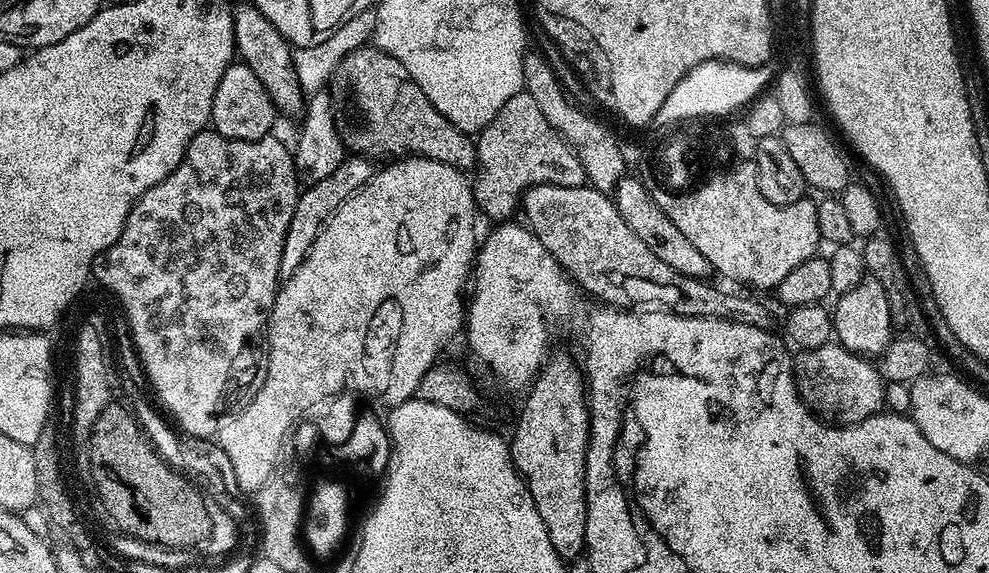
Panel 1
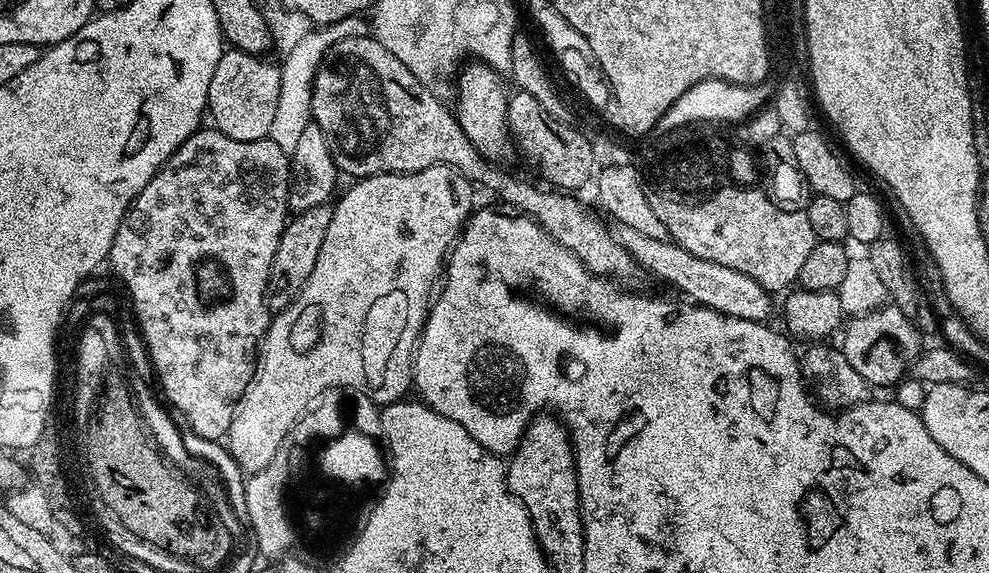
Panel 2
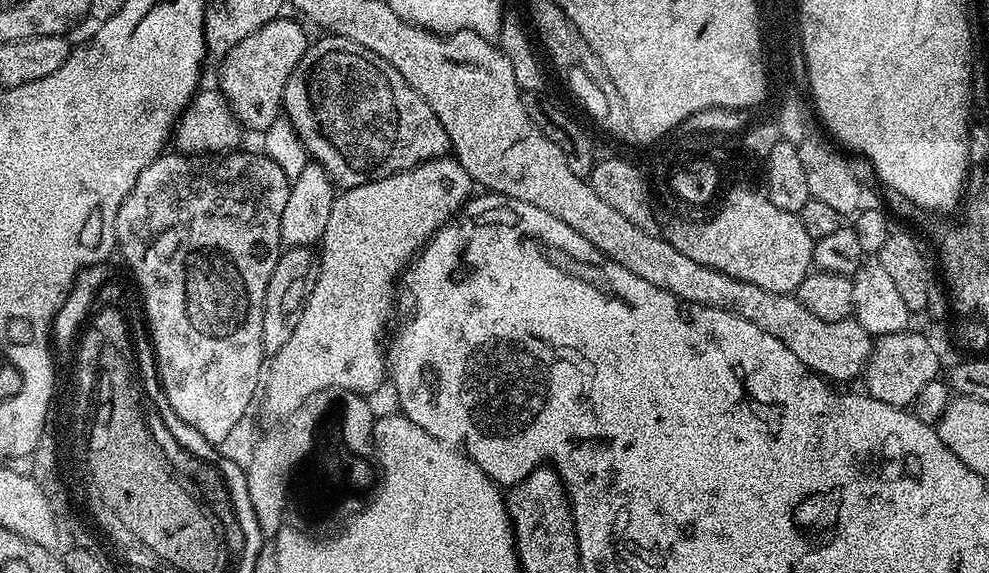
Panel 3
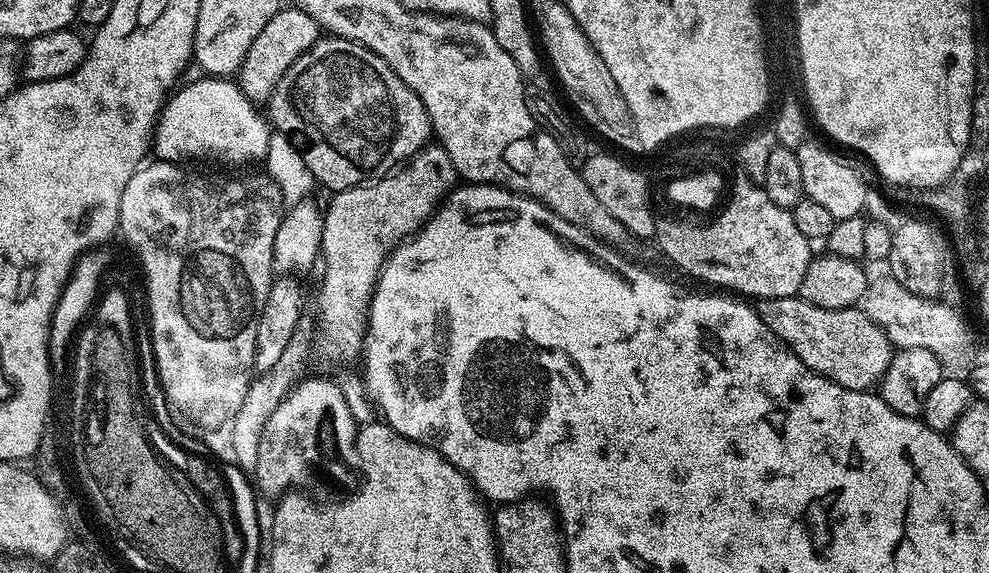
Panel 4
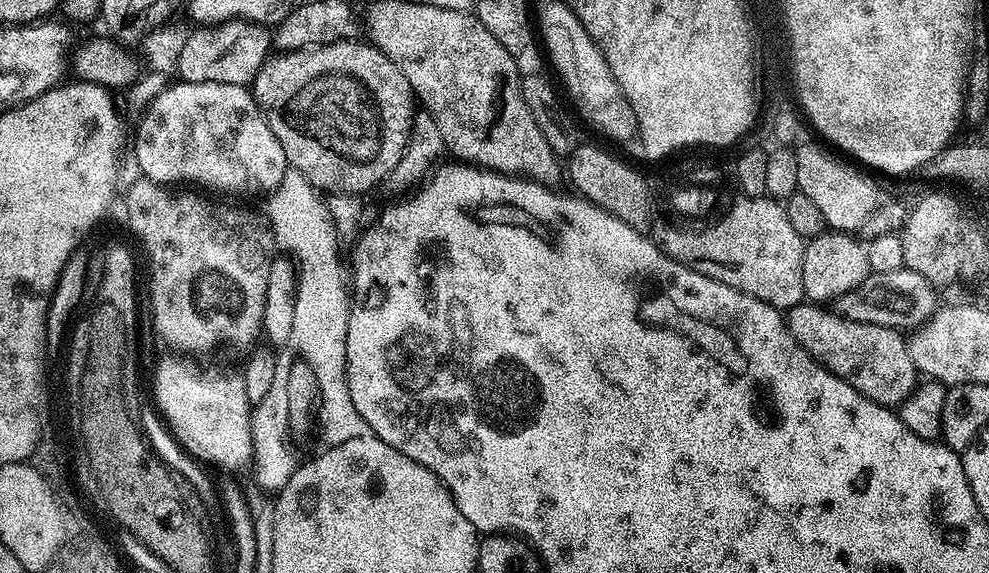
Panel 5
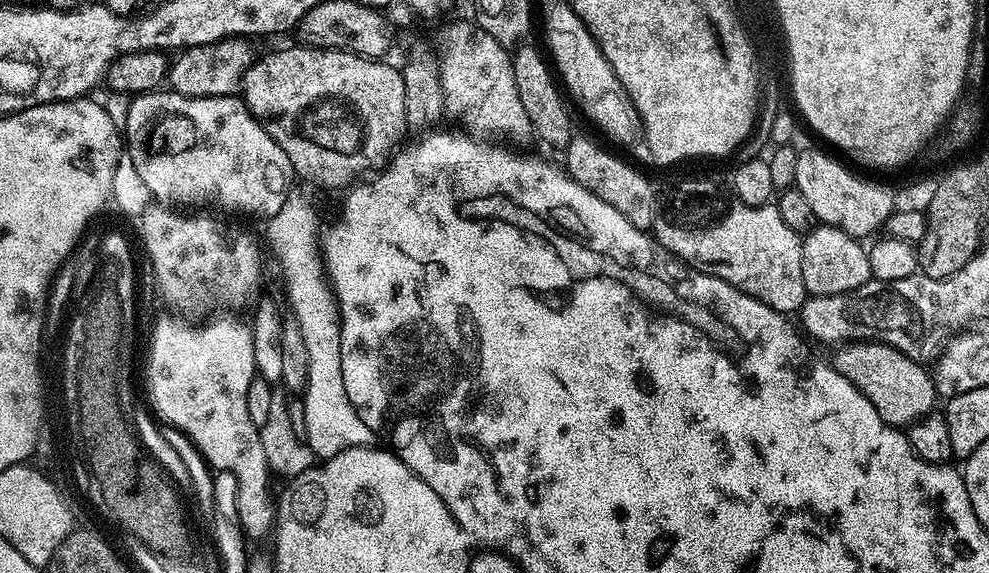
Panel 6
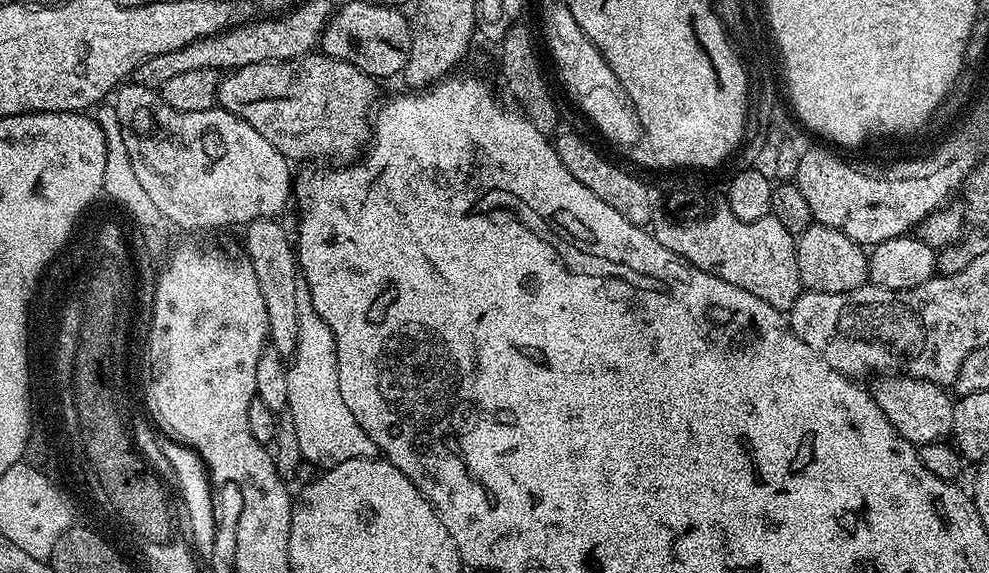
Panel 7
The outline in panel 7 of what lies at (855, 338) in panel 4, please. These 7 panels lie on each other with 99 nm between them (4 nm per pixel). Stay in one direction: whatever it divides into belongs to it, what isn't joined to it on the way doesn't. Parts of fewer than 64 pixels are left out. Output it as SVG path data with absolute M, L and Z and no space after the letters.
M884 374L879 379L874 387L876 405L899 436L910 441L913 446L935 444L951 437L954 400L944 393L947 391L941 385L907 374Z

